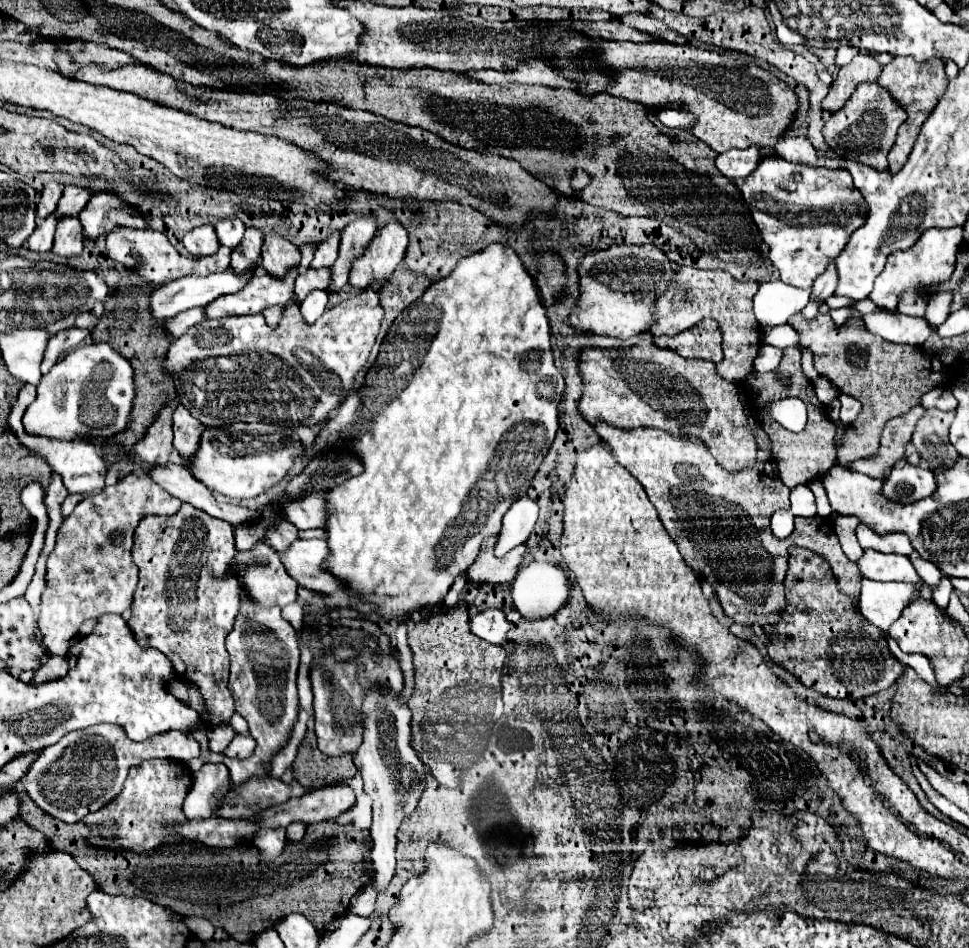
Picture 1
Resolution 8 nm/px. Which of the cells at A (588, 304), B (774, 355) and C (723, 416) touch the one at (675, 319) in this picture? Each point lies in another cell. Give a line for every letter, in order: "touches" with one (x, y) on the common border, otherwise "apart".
A: touches (658, 296)
B: touches (756, 356)
C: touches (724, 378)

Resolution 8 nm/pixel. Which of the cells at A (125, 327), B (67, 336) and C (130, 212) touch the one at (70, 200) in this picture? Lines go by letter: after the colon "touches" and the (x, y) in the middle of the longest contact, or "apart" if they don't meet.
A: apart
B: apart
C: touches (85, 205)

